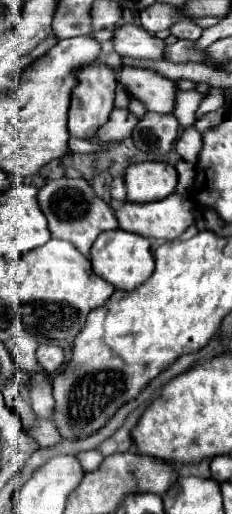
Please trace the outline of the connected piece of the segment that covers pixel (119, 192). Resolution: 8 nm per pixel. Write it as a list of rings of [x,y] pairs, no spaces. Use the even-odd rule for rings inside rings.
[[[118,176],[118,178],[112,180],[110,194],[112,194],[112,198],[116,198],[116,200],[122,200],[122,202],[126,200],[126,186],[124,186],[124,178],[122,178],[122,176]]]

